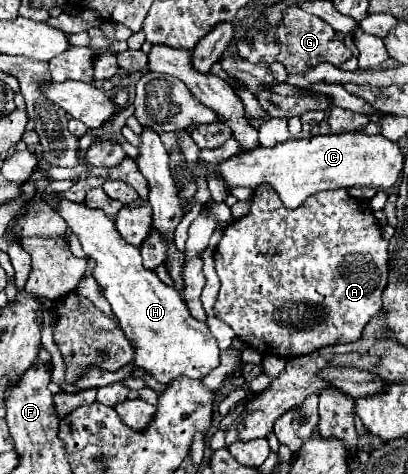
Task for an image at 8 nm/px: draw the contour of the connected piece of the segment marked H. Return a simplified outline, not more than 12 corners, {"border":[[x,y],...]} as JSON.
{"border":[[60,196],[134,364],[168,384],[220,364],[208,326],[104,212]]}

